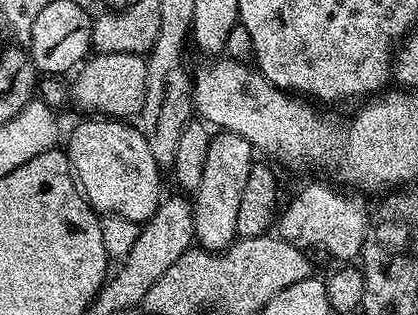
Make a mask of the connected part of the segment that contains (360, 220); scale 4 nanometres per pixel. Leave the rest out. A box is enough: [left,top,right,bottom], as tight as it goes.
[275,181,370,263]

